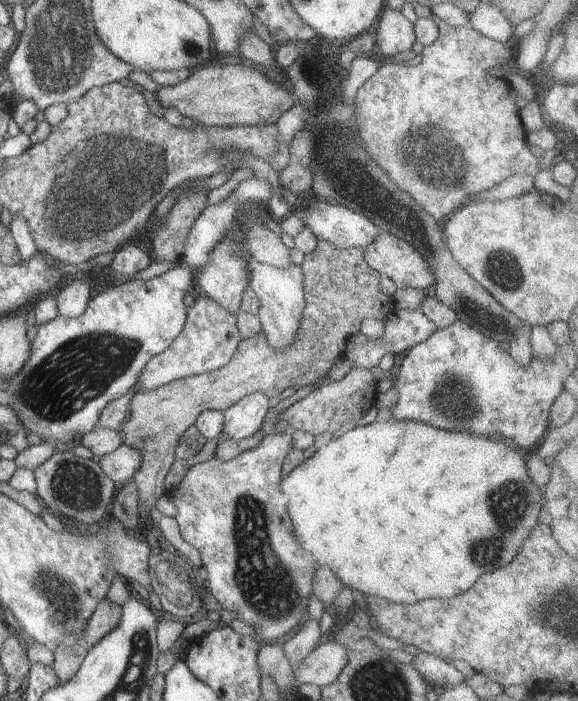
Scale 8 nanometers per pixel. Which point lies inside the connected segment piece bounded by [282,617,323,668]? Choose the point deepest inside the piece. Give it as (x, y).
(305, 641)

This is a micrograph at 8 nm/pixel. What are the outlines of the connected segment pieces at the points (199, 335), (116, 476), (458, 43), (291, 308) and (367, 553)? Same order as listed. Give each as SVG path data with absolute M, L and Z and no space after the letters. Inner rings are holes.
M196 302L187 308L187 319L182 332L178 333L176 340L164 352L147 362L132 392L155 389L176 379L218 370L232 360L238 345L238 336L224 336L224 320L198 320Z
M122 444L114 452L101 456L99 465L104 474L121 487L132 480L140 461L138 450Z
M432 17L439 26L438 38L424 47L422 60L417 66L402 65L400 62L382 61L376 72L360 86L356 92L356 114L354 114L354 124L358 128L358 142L360 146L368 152L368 156L388 172L390 180L396 184L400 190L407 192L430 216L433 216L440 224L448 220L448 216L454 211L466 205L470 198L478 192L484 192L494 185L500 184L504 180L513 179L516 173L538 170L537 160L526 141L526 132L520 120L519 106L517 105L517 92L504 76L498 77L490 75L488 70L498 65L511 65L514 60L515 49L510 43L501 43L488 38L474 30L470 26L451 27L438 17Z
M250 258L250 287L259 296L261 306L261 330L267 338L270 348L285 349L295 343L301 323L301 314L307 306L305 300L305 276L301 264L292 265L289 269L281 269L263 265Z
M377 420L349 430L319 448L312 457L304 459L282 478L279 489L287 497L286 508L300 546L311 553L320 567L328 567L344 587L348 586L354 592L363 592L365 595L407 605L424 599L449 599L458 596L466 592L482 574L494 572L507 565L522 548L522 542L528 538L530 530L538 524L538 516L545 504L544 491L529 477L525 453L512 443L500 438L487 439L472 433L437 429L409 420Z

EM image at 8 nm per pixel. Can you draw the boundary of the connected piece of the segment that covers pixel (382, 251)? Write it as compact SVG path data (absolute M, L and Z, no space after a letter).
M382 232L364 250L369 268L390 277L400 286L430 291L435 283L434 273L423 256L409 242L393 234Z

